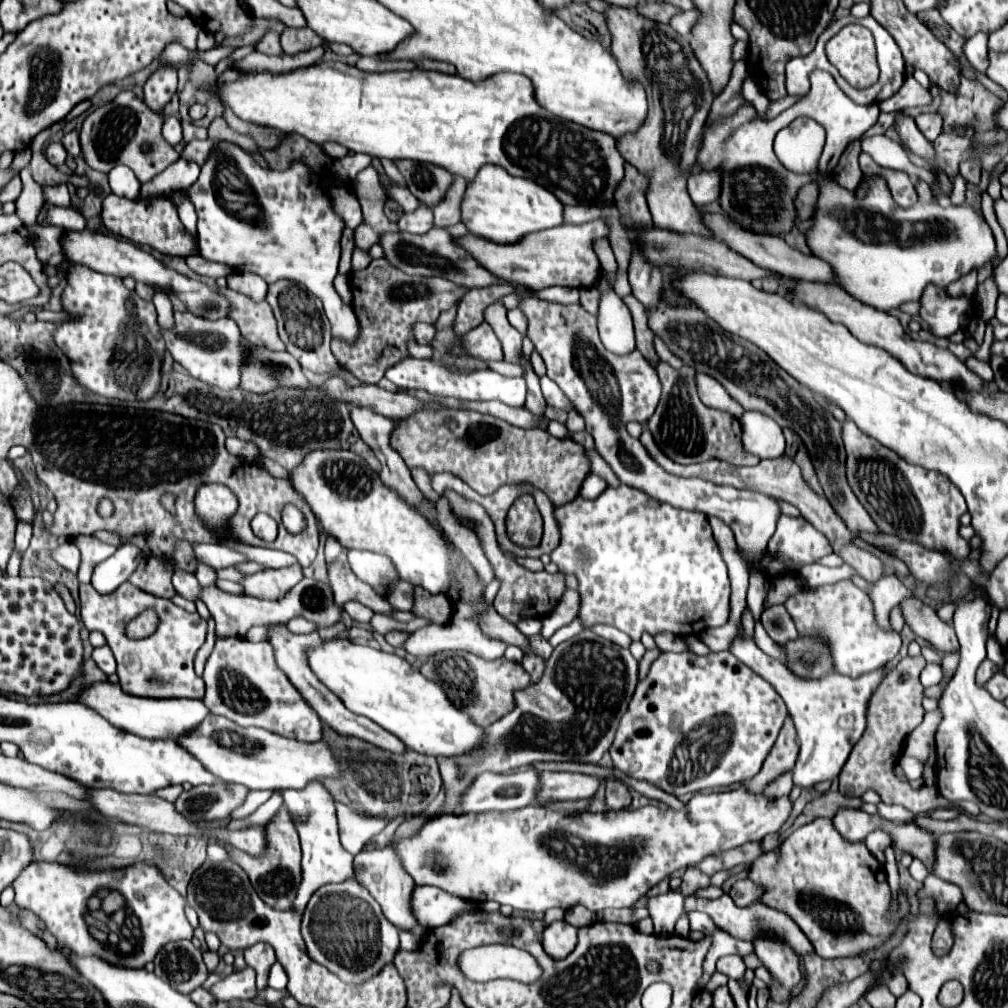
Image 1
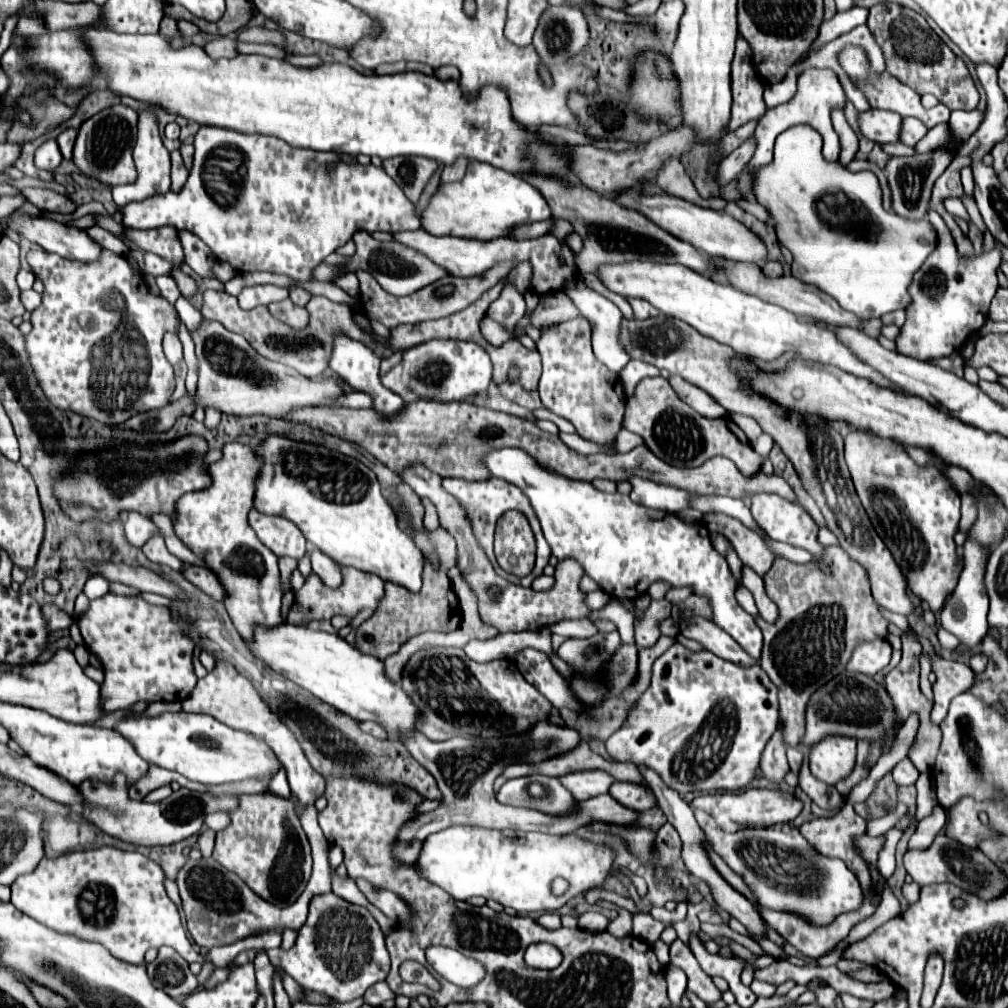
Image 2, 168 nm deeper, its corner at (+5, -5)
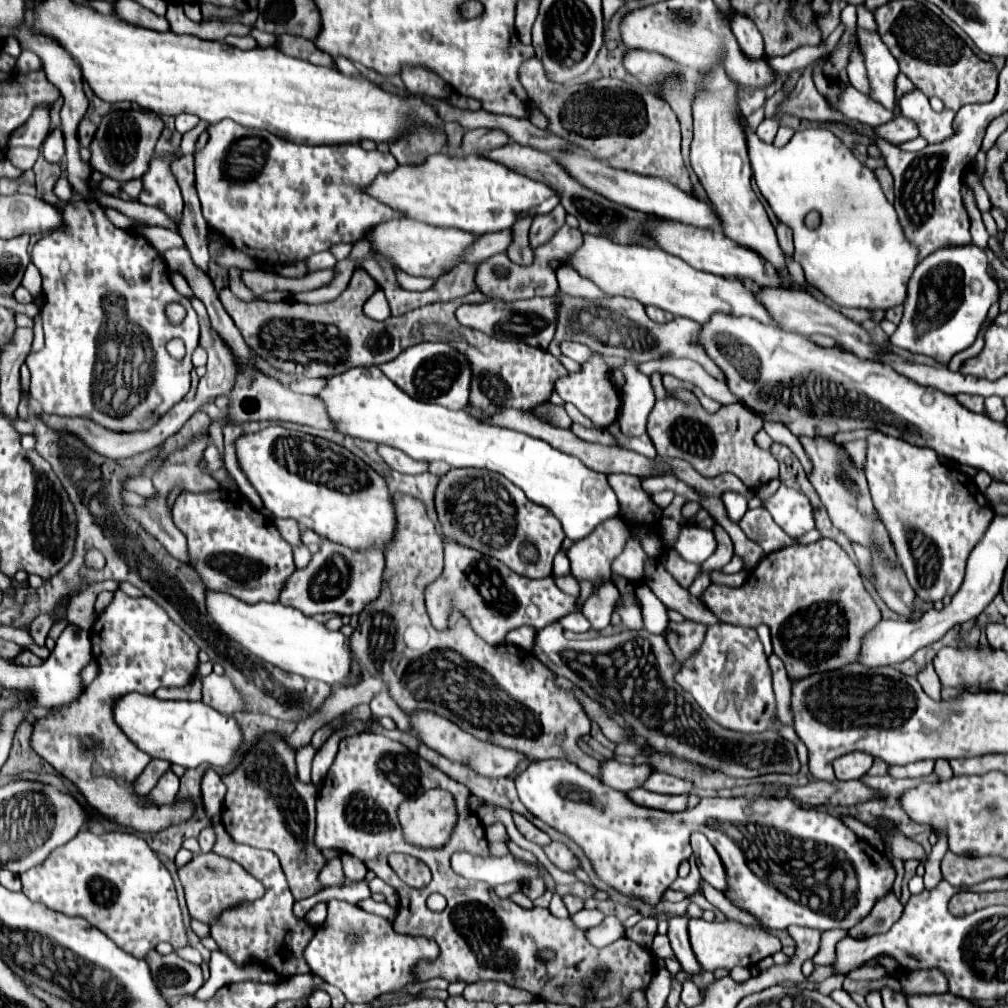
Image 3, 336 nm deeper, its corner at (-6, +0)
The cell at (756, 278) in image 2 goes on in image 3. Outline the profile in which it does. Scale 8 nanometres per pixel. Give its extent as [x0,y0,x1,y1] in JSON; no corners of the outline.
[657,220,783,288]

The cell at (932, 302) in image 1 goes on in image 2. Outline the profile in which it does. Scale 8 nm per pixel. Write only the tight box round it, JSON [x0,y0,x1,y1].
[896,211,1002,359]

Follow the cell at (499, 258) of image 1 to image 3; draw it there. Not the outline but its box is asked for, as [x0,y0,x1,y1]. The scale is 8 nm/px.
[367,220,477,278]

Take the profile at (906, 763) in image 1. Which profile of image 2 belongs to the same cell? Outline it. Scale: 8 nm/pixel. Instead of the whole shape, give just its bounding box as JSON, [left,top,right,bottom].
[892,759,918,785]

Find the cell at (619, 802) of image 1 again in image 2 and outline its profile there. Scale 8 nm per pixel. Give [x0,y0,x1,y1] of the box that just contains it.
[610,781,656,811]

